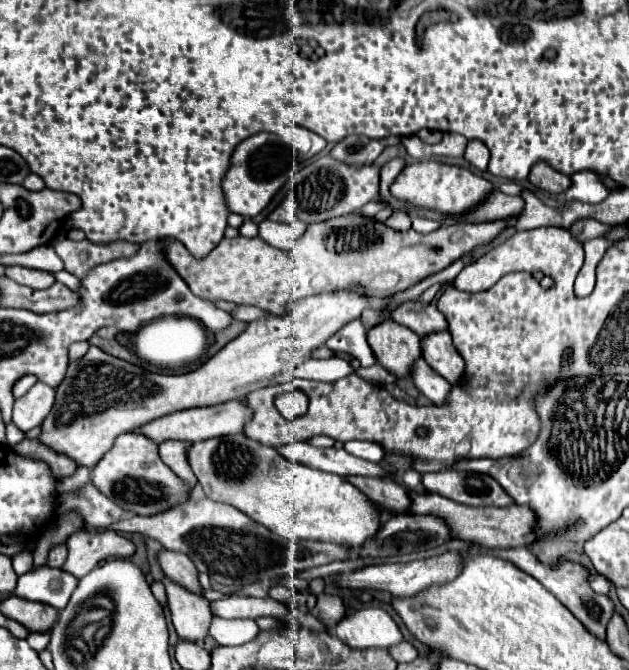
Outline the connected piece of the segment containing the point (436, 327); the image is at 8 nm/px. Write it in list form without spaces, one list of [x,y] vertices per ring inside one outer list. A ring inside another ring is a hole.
[[[415,300],[401,304],[391,314],[391,320],[395,320],[397,324],[405,324],[407,328],[411,328],[421,338],[427,334],[433,334],[433,332],[445,332],[447,330],[447,320],[437,310],[435,304],[421,304]]]

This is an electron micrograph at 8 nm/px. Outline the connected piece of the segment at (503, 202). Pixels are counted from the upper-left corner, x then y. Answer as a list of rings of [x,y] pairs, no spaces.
[[[495,190],[481,206],[473,212],[465,214],[461,220],[465,222],[491,222],[491,220],[509,220],[517,218],[525,208],[525,200],[521,196],[507,196]]]

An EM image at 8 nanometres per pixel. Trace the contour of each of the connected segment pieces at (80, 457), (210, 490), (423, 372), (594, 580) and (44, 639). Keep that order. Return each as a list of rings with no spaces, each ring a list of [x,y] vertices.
[[[343,290],[301,298],[291,304],[285,316],[269,316],[251,322],[241,336],[221,350],[221,354],[217,352],[201,368],[179,376],[141,370],[131,362],[91,346],[83,358],[69,364],[63,382],[57,386],[55,404],[43,420],[39,440],[53,450],[71,456],[79,466],[93,468],[95,462],[113,448],[117,436],[125,432],[133,432],[179,410],[245,398],[253,390],[289,382],[305,356],[311,356],[329,336],[349,320],[359,318],[369,306],[369,298]]]
[[[245,434],[195,442],[189,448],[189,464],[207,498],[235,506],[285,540],[319,540],[357,548],[381,528],[381,512],[353,484],[337,474],[293,464],[275,448],[253,442]]]
[[[417,360],[413,368],[413,382],[417,390],[423,392],[435,406],[443,406],[447,402],[451,384],[445,382],[445,378],[441,378],[441,374],[437,374],[427,362]]]
[[[593,574],[593,576],[591,576],[591,588],[593,588],[595,592],[609,594],[611,586],[613,586],[613,582],[609,582],[609,578],[605,578],[603,574]]]
[[[49,632],[47,634],[29,634],[29,638],[27,638],[27,642],[29,642],[29,646],[33,648],[33,650],[37,650],[37,652],[41,652],[41,650],[45,650],[47,648],[47,644],[49,644]]]

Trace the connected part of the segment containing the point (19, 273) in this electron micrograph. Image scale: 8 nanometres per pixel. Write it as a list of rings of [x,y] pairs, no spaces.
[[[11,266],[5,272],[9,278],[13,278],[17,284],[33,288],[33,290],[45,290],[49,286],[53,286],[55,278],[49,272],[41,272],[41,270],[29,270],[29,268],[21,268],[21,266]]]

